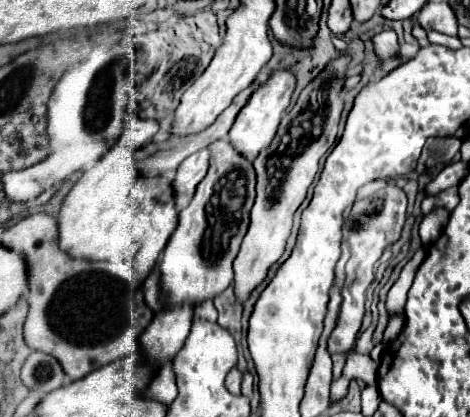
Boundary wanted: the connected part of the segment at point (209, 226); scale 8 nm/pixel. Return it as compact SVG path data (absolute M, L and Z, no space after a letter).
M219 139L215 143L209 145L211 153L213 153L213 161L209 167L209 173L205 175L205 179L199 183L199 189L195 191L195 197L191 199L191 203L181 209L179 213L179 225L175 229L175 233L171 235L161 261L159 261L159 269L161 269L161 287L167 293L167 307L177 305L177 303L201 303L205 299L213 299L215 295L219 295L221 291L225 291L231 281L233 281L233 259L239 251L241 239L247 233L249 227L249 211L253 207L253 199L255 199L255 185L257 185L257 175L253 175L253 165L249 159L245 159L245 155L237 153L231 145L225 145L225 139Z

